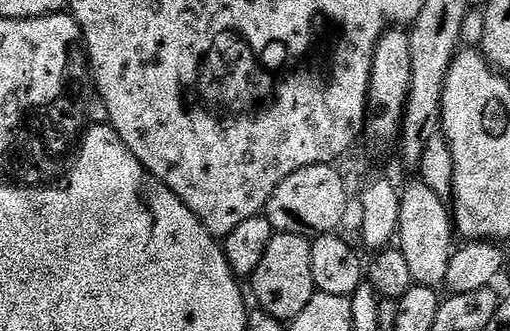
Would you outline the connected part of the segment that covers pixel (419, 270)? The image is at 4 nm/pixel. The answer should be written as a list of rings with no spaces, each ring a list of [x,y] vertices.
[[[426,183],[403,189],[399,203],[397,247],[409,263],[409,275],[416,286],[439,287],[446,282],[453,252],[453,219],[443,207],[444,200]]]

